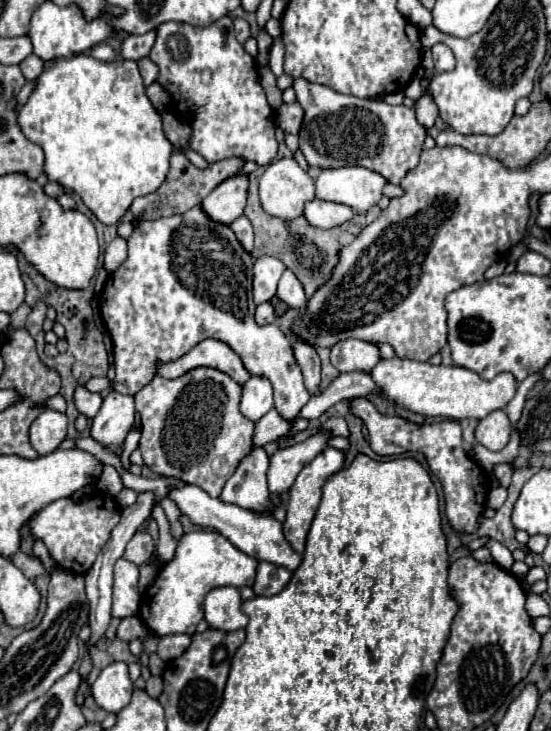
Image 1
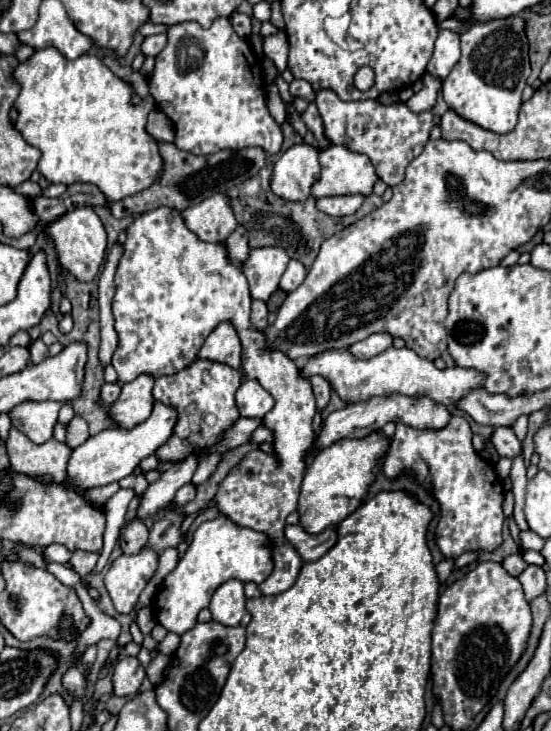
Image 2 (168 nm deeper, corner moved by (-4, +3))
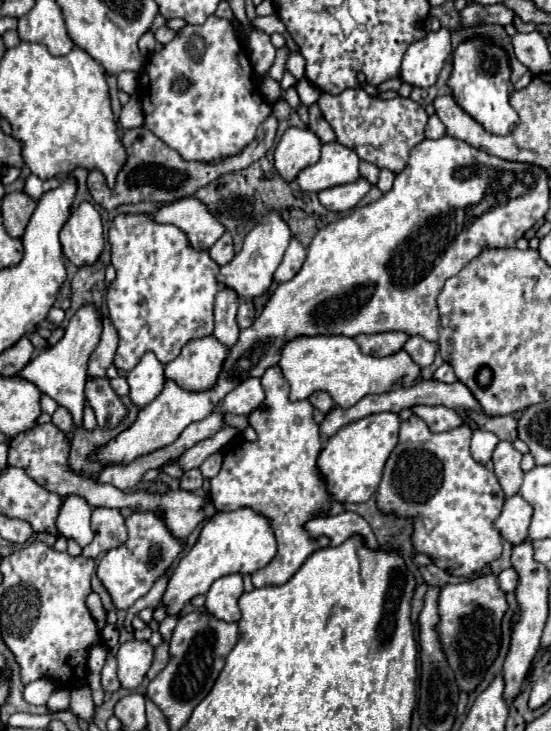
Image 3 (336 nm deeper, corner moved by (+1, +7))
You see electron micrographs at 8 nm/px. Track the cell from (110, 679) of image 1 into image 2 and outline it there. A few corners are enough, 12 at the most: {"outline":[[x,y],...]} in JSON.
{"outline":[[137,657],[113,667],[113,695],[131,697],[139,691],[145,669]]}

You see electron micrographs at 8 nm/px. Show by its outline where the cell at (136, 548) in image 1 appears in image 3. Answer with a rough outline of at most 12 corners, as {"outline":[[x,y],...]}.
{"outline":[[118,509],[92,511],[94,541],[84,557],[118,547],[128,537]]}

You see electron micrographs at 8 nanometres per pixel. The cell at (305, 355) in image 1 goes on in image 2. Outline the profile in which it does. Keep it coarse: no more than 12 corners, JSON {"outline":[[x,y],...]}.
{"outline":[[311,375],[317,407],[325,409],[331,393],[329,381],[321,375]]}

